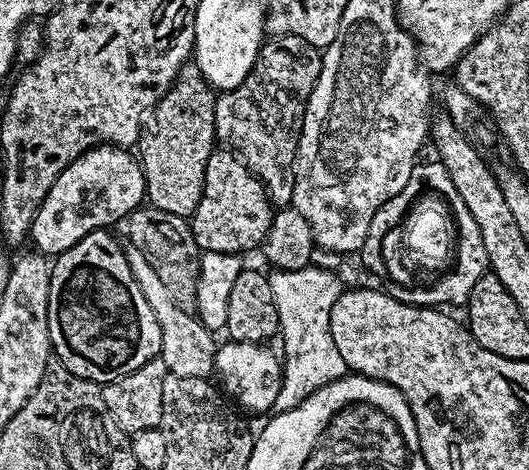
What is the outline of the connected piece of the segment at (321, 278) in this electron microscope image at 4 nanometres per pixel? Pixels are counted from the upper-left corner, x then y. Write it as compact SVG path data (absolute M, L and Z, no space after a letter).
M311 263L296 271L274 269L269 274L282 337L282 386L274 403L274 413L287 413L292 407L300 407L308 395L325 389L328 383L342 380L348 373L344 358L336 351L336 343L332 343L330 330L330 312L344 285L338 282L336 274L316 266Z

